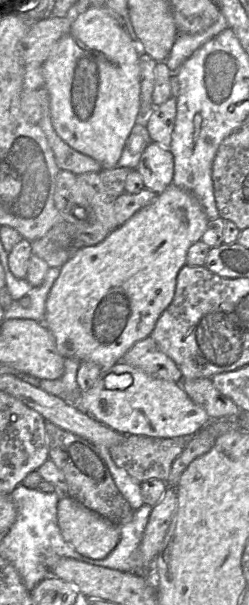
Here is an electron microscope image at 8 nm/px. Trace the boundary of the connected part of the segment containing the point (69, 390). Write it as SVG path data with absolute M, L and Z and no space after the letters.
M65 358L63 375L54 380L40 380L39 388L77 407L79 388L76 382L81 361Z

